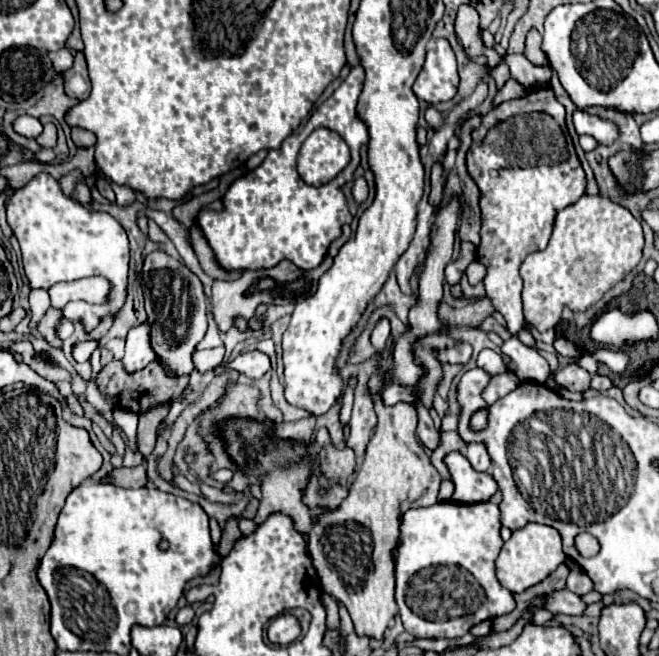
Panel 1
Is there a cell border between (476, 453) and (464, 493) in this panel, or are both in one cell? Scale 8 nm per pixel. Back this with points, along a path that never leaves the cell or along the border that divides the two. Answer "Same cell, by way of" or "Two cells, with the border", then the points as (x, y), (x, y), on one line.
Two cells, with the border (463, 450), (464, 455), (467, 457), (467, 460), (469, 460), (469, 464), (475, 470), (477, 470), (477, 472), (492, 472)

